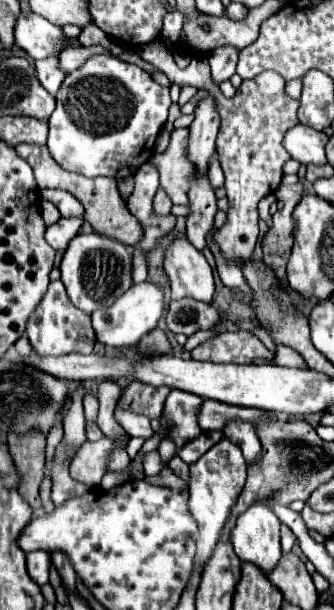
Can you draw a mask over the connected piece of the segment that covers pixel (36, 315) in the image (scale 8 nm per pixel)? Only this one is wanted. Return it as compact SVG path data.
M52 281L44 299L40 301L38 309L32 313L28 327L26 327L28 339L34 347L34 351L40 357L60 357L60 355L70 355L70 353L80 353L80 355L88 355L94 349L94 331L90 325L90 315L86 315L84 311L78 311L78 307L74 307L66 295L66 289L62 285L62 281Z

